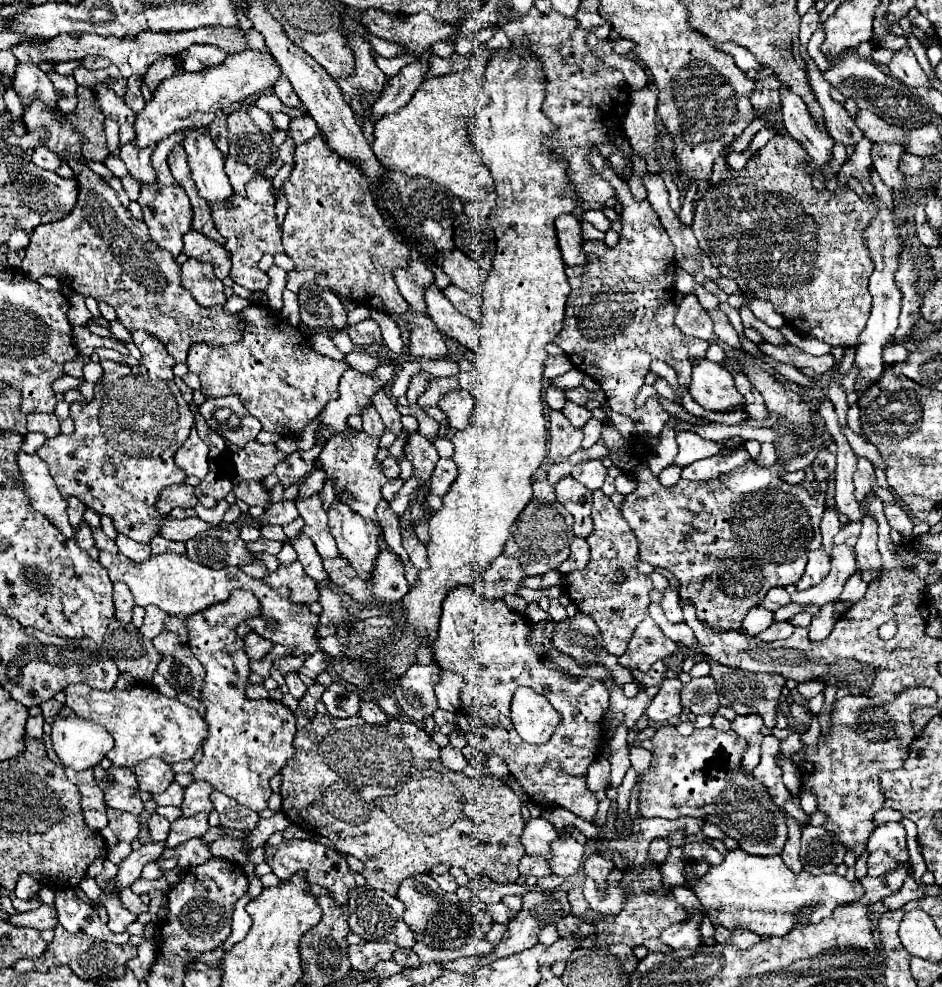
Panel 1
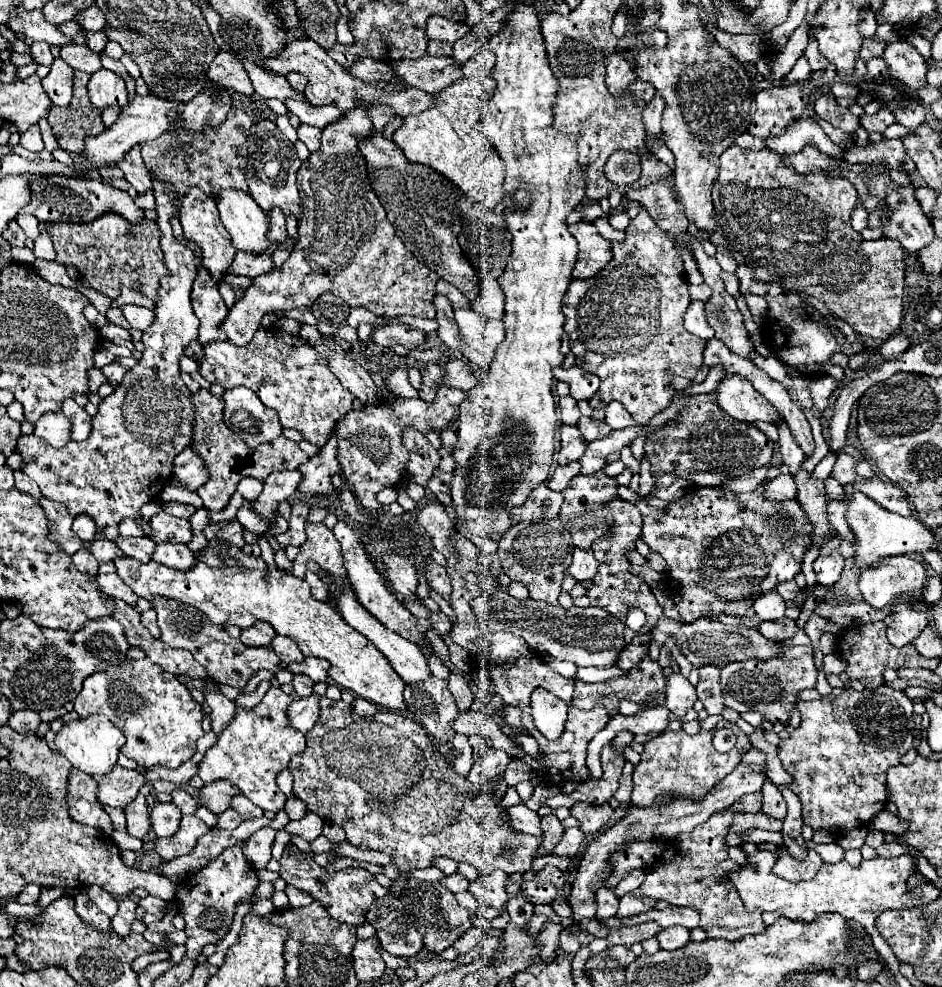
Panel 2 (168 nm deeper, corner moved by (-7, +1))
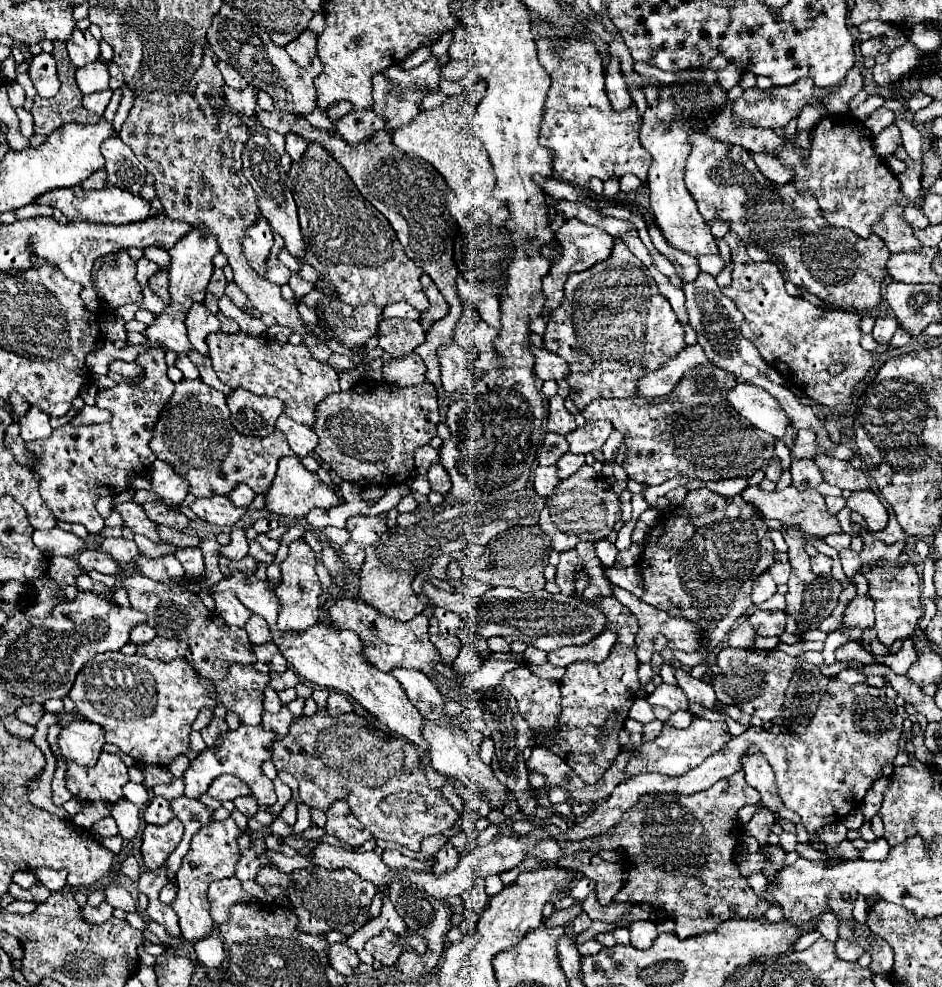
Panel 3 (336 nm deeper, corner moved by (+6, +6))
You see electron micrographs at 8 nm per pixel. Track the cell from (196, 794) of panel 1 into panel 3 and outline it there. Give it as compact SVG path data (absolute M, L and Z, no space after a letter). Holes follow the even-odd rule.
M220 776L210 784L206 794L224 802L224 800L234 800L236 796L246 796L250 794L250 790L246 790L246 784L234 776Z

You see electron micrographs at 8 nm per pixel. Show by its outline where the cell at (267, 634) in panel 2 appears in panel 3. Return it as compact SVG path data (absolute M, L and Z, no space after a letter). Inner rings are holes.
M222 592L222 594L214 594L214 602L216 602L216 612L218 616L228 624L228 626L238 626L244 628L246 622L250 620L250 610L246 610L242 606L242 602L236 598L234 592Z

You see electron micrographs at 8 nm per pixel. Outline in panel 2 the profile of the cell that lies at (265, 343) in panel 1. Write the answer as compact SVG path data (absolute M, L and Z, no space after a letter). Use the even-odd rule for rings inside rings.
M259 327L245 347L233 343L205 345L205 359L199 363L199 371L209 383L219 383L225 389L239 385L253 389L267 407L277 409L283 427L299 429L317 447L327 445L335 423L353 409L355 397L329 371L327 361L299 335L283 333L277 327Z

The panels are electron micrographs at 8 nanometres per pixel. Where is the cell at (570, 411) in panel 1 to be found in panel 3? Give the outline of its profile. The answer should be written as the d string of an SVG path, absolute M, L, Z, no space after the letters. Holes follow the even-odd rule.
M598 420L592 424L584 424L582 428L576 428L566 434L566 440L570 444L570 452L574 454L588 454L594 450L600 450L606 438L612 432L612 424L606 420Z

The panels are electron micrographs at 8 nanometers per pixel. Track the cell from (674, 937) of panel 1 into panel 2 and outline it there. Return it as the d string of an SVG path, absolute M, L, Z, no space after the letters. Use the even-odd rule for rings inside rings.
M667 927L667 929L661 929L659 931L659 947L665 949L665 951L675 951L679 947L683 947L687 941L689 941L689 929L685 927Z

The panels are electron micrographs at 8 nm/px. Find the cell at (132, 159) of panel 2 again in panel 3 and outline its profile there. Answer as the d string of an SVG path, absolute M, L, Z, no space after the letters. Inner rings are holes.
M112 136L102 144L102 154L106 158L104 168L108 172L108 182L132 194L138 194L140 186L144 184L146 170L132 154L130 146L124 144L118 136Z

